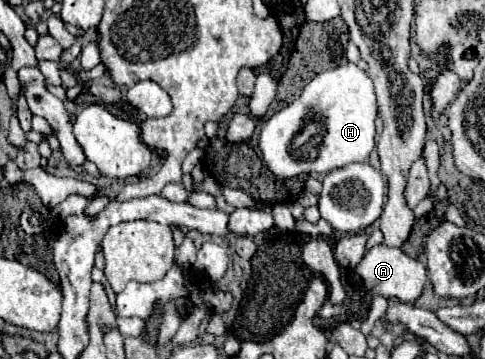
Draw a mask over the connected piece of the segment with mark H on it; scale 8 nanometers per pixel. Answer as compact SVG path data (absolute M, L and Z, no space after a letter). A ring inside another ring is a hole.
M344 64L334 70L320 72L318 76L312 78L310 84L306 84L300 98L296 98L292 104L288 104L286 108L282 108L280 112L276 112L272 118L268 118L264 122L262 132L260 132L260 144L258 144L260 152L262 152L262 160L276 178L294 178L298 174L308 174L308 172L326 174L326 172L330 172L334 168L342 168L350 162L364 162L364 160L368 160L368 154L374 148L374 134L376 134L374 120L376 120L376 94L374 94L374 84L364 70L360 70L356 64ZM312 118L322 122L322 130L324 130L322 142L316 146L316 158L302 158L294 150L288 152L288 146L292 146L292 138L298 136L302 132L304 124L308 124L308 120L312 120Z

